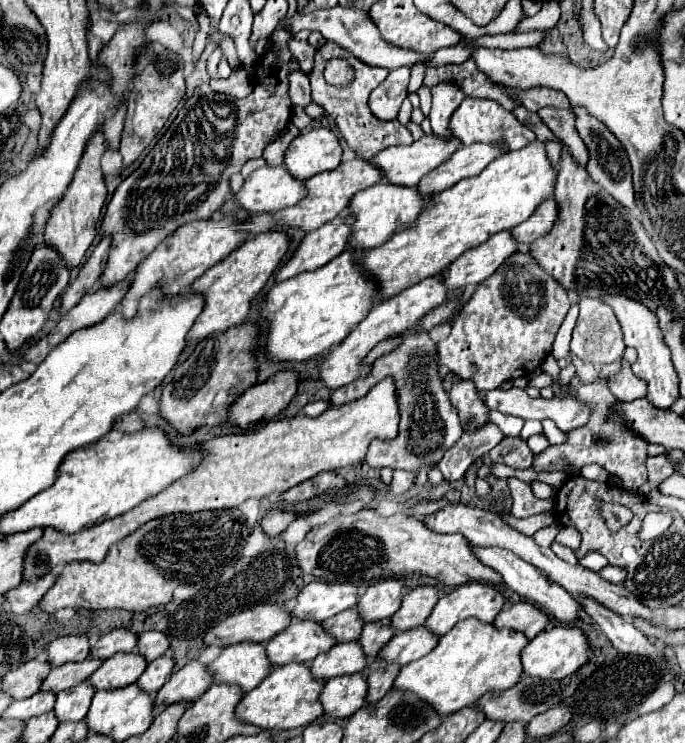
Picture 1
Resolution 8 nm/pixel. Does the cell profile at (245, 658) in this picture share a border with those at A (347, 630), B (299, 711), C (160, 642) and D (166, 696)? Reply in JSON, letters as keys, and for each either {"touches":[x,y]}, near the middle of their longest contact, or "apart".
{"A":"apart","B":{"touches":[261,682]},"C":"apart","D":{"touches":[211,673]}}

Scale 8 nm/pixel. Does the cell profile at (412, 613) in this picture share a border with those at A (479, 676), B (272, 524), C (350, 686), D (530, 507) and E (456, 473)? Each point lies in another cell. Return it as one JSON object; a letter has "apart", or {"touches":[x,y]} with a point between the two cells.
{"A":"apart","B":"apart","C":"apart","D":"apart","E":"apart"}

